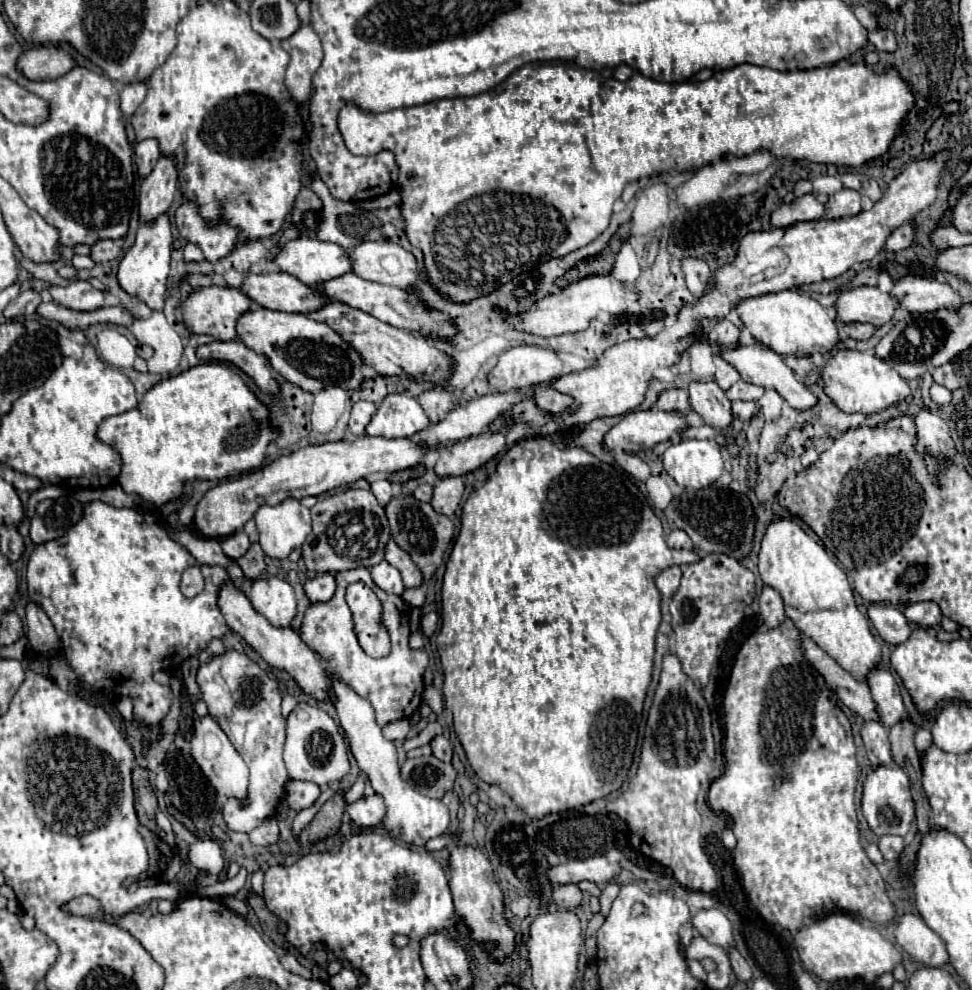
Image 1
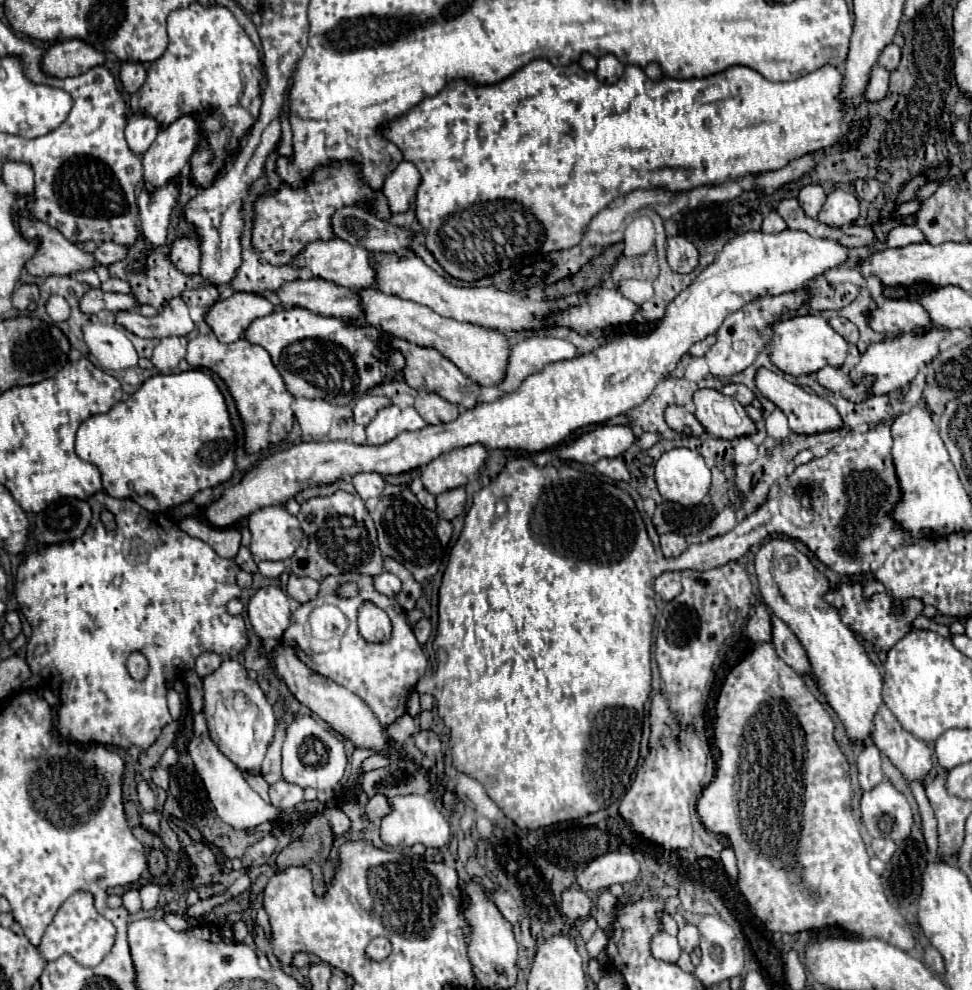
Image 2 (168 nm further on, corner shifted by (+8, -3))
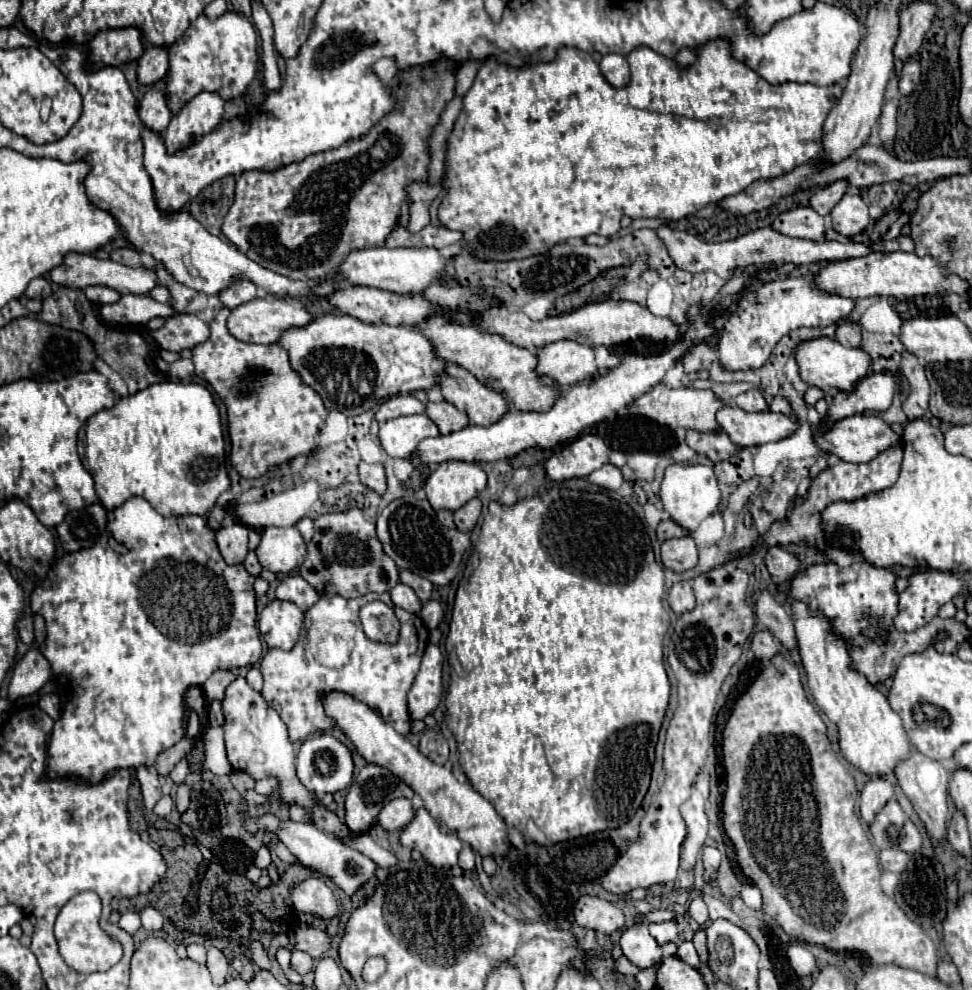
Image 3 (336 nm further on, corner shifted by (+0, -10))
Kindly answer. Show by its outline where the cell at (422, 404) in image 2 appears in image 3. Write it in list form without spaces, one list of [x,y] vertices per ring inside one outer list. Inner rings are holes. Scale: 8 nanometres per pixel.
[[[438,401],[438,403],[428,403],[426,405],[426,415],[436,423],[438,431],[442,435],[460,431],[468,425],[468,415],[464,411],[458,411],[452,403],[448,401]]]

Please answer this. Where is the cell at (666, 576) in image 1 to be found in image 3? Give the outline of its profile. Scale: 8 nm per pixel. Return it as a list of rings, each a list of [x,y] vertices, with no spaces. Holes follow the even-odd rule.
[[[690,581],[676,583],[668,593],[668,603],[676,615],[682,615],[682,613],[694,609],[694,593],[690,587]]]

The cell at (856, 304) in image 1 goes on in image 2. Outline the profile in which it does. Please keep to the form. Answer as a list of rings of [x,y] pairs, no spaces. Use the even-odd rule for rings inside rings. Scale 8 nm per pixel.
[[[886,300],[882,308],[870,312],[870,326],[874,332],[896,336],[906,334],[916,328],[924,332],[932,330],[932,320],[926,308],[916,300]]]

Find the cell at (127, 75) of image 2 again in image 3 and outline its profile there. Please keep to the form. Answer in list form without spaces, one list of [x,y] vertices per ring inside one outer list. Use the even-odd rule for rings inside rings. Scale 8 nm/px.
[[[154,47],[154,49],[146,49],[142,53],[142,57],[138,59],[138,81],[142,85],[154,85],[158,83],[158,79],[162,79],[168,71],[168,51]]]

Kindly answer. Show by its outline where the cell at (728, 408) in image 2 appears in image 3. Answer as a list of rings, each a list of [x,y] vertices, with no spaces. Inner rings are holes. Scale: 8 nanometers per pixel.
[[[724,405],[716,413],[716,421],[718,427],[732,439],[732,443],[738,443],[740,447],[780,441],[796,429],[796,423],[786,415],[772,411],[748,413],[730,405]]]

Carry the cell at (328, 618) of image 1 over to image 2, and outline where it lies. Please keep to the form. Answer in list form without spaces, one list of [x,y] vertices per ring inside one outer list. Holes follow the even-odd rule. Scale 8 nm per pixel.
[[[340,574],[340,576],[328,576],[326,580],[320,582],[320,592],[314,600],[306,602],[306,604],[300,604],[296,608],[296,612],[292,614],[292,624],[290,628],[284,632],[280,644],[284,646],[294,646],[296,644],[296,652],[298,652],[298,658],[314,672],[320,672],[322,676],[334,680],[336,684],[348,688],[350,692],[358,694],[372,710],[374,714],[378,716],[380,724],[382,726],[390,726],[396,718],[404,716],[406,714],[406,700],[410,696],[410,690],[416,686],[418,678],[424,674],[426,670],[426,656],[422,652],[422,648],[418,646],[418,640],[408,624],[408,618],[404,622],[404,608],[396,602],[396,598],[390,598],[390,596],[384,596],[380,594],[376,588],[374,588],[374,582],[372,582],[372,576],[358,576],[358,574]],[[346,582],[356,582],[358,584],[358,596],[354,598],[342,598],[336,594],[338,586],[340,584],[346,584]],[[364,600],[370,600],[374,602],[376,606],[380,606],[382,610],[388,612],[390,620],[392,620],[392,626],[394,626],[394,632],[392,632],[392,638],[384,644],[370,644],[366,642],[360,632],[358,632],[358,624],[356,624],[356,612],[358,612],[358,606],[364,602]],[[322,604],[334,604],[338,606],[344,616],[350,620],[348,624],[348,630],[344,632],[342,640],[340,640],[340,646],[338,648],[332,648],[324,654],[316,654],[310,650],[310,642],[306,638],[306,622],[308,622],[308,614],[316,608],[316,606],[322,606]]]

